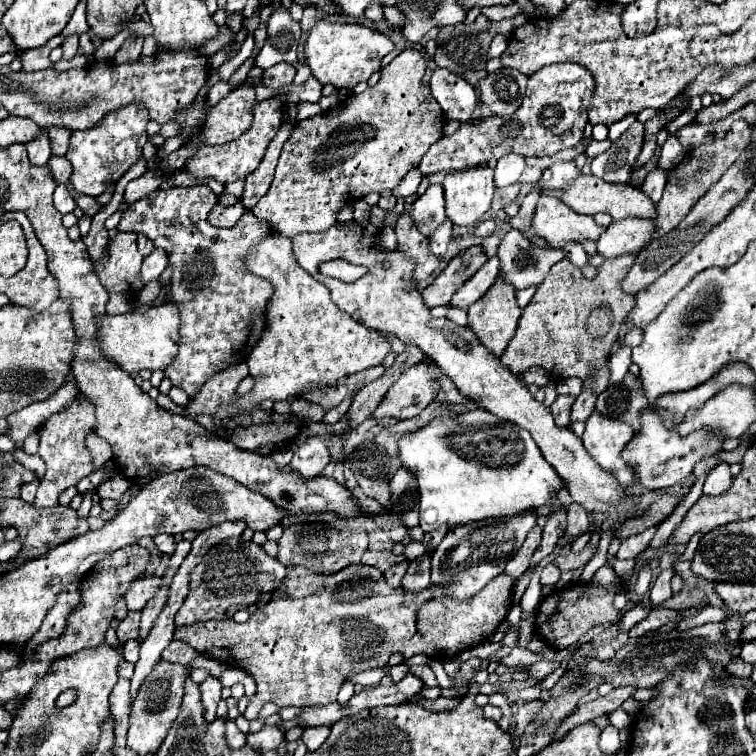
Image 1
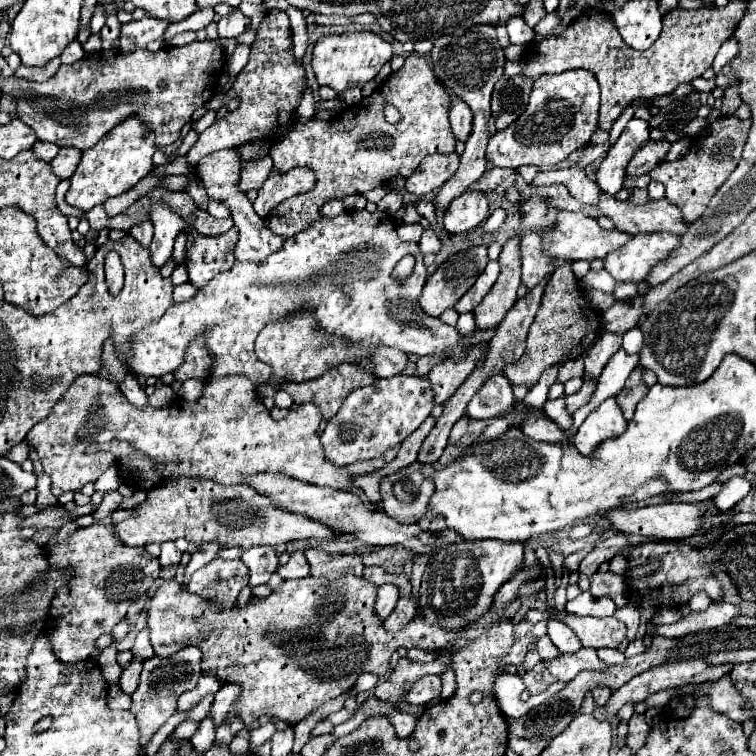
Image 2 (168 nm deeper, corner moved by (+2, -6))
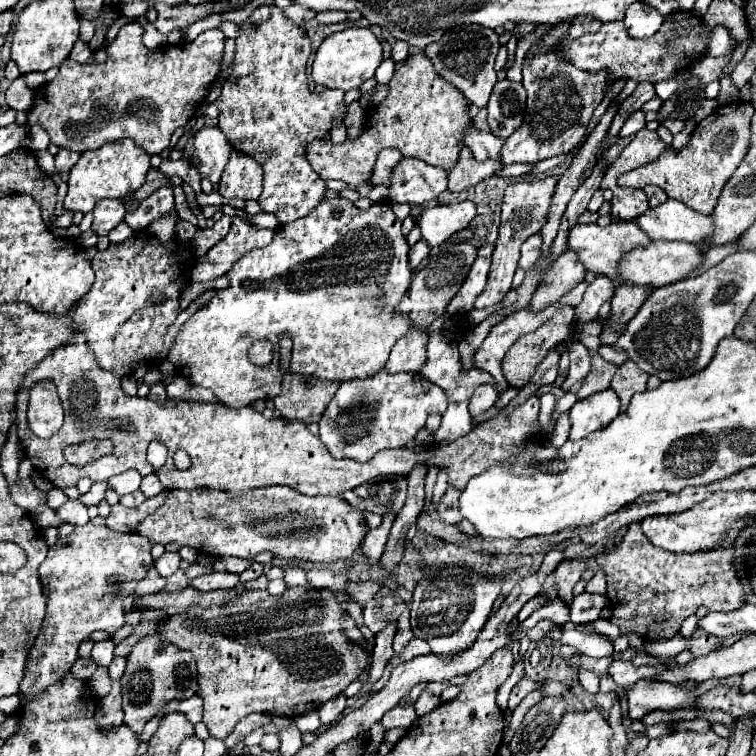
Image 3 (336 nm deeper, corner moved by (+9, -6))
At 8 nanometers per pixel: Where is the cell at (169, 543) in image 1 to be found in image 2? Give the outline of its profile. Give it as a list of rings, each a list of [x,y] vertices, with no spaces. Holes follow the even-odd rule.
[[[164,543],[162,545],[162,553],[160,553],[160,565],[168,567],[168,565],[178,565],[180,563],[182,553],[176,549],[174,543]]]

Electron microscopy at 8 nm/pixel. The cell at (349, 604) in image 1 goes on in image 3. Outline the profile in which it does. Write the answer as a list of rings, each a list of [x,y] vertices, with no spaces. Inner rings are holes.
[[[289,587],[283,597],[273,597],[267,591],[243,591],[223,607],[189,607],[189,611],[173,615],[169,621],[161,623],[159,635],[179,649],[193,653],[199,671],[197,693],[205,703],[203,723],[211,737],[225,739],[249,713],[303,715],[333,699],[333,695],[341,693],[359,677],[367,661],[363,661],[363,649],[357,643],[345,643],[341,615],[343,609],[329,589],[307,591],[303,587]]]

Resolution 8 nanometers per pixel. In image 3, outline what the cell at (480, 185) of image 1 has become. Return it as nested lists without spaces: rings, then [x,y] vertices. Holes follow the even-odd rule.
[[[461,201],[455,205],[435,205],[419,215],[419,229],[429,247],[437,247],[451,235],[463,231],[475,217],[475,203]]]

